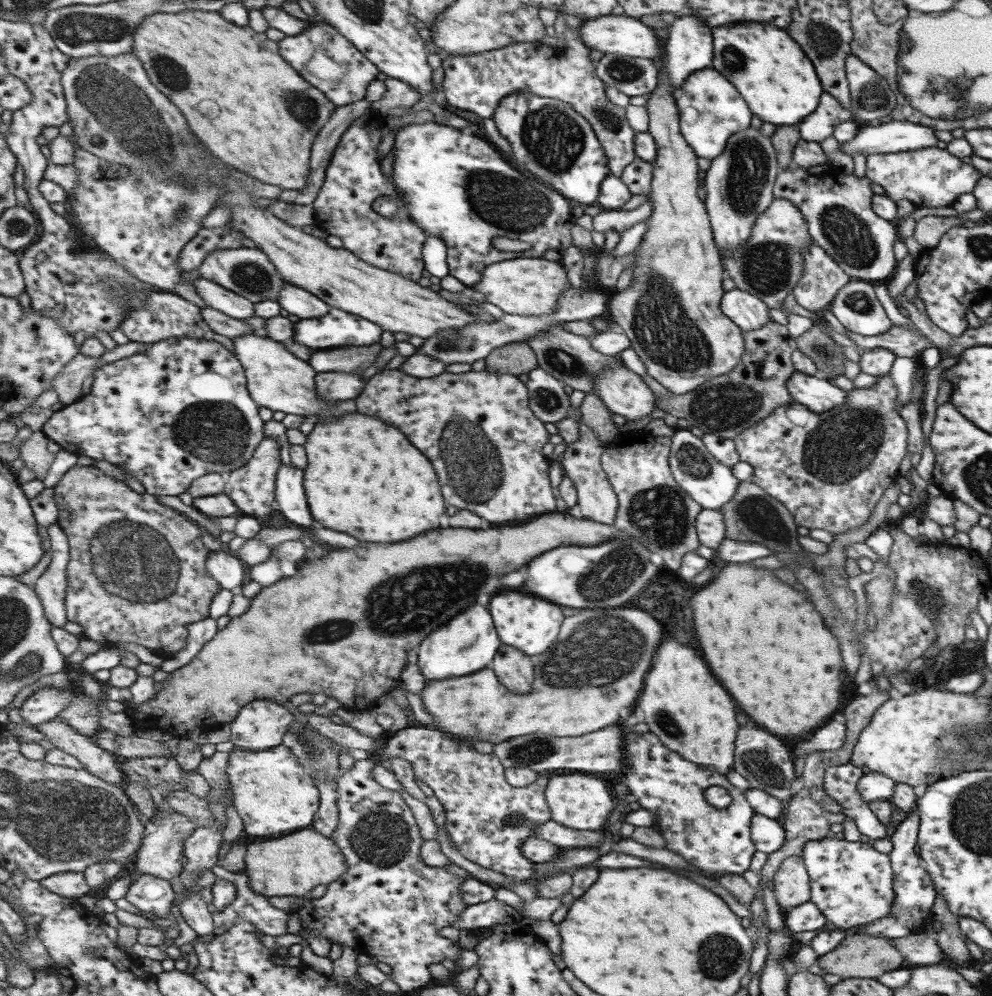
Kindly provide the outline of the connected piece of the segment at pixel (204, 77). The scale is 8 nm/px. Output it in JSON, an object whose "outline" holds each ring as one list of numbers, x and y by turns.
{"outline":[[184,10,177,14,164,12,152,14,131,32,131,37,133,38,132,52,141,59,141,62,144,62,149,78,153,78,153,82,157,82,157,88,163,94,169,94,169,98,173,98,173,102,177,102,177,106,181,106,185,118,189,118,189,124,193,126,193,132,209,146,209,150,215,156,219,156,227,164,233,164,237,170,243,170,243,172,251,174,253,178,257,178,265,184,280,186,284,190,303,190,312,187,314,171,312,166,313,144,317,134,324,129,324,126,329,123,333,114,336,113,337,106,329,101,328,95,313,85,292,63,287,62,279,54,279,44,277,42,269,40,267,34,255,32,251,26,235,26,235,24,227,22,219,12,208,10]]}

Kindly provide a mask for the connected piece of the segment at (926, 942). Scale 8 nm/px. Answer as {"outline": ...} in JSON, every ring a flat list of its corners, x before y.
{"outline":[[925,932,907,935,888,940,893,948,902,954,906,966,926,966,943,963,944,953,936,943,934,936,929,937]]}

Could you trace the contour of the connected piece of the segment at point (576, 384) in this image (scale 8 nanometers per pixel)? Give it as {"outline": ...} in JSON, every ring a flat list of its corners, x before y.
{"outline":[[560,325,545,329,542,333,528,338,530,347,538,355,538,366,543,367,549,374,559,379,563,385,584,393,596,394,596,376,605,369,614,369,623,365,619,354,609,356,592,347,589,337,567,332]]}

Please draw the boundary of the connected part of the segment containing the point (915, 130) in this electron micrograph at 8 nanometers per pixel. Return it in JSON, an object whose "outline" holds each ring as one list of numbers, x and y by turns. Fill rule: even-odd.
{"outline":[[893,120,861,128,849,142,841,143,841,151,849,157,857,153,867,157,869,154,893,154,935,147,937,142,934,131,926,126]]}

